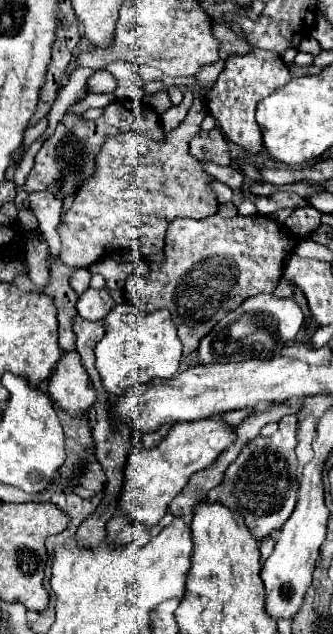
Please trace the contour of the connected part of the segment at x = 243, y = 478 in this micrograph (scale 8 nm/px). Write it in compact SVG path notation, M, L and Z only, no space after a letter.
M286 415L278 421L278 431L272 437L256 437L248 441L234 463L224 473L224 479L218 487L208 491L208 503L220 503L230 511L238 511L244 517L246 527L250 529L256 541L270 537L284 525L284 519L292 513L296 503L298 489L298 459L296 459L296 431L298 417Z

